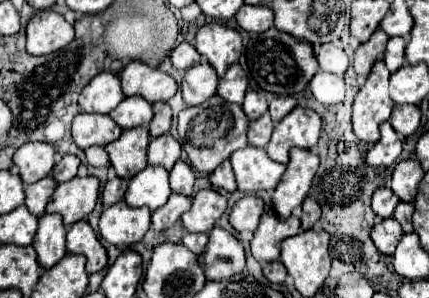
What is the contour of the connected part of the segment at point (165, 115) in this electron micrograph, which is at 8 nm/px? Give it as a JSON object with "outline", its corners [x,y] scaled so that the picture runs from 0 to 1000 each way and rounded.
{"outline":[[[361,342],[357,349],[357,403],[347,416],[347,450],[357,463],[389,450],[399,423],[399,362],[389,342]]]}

